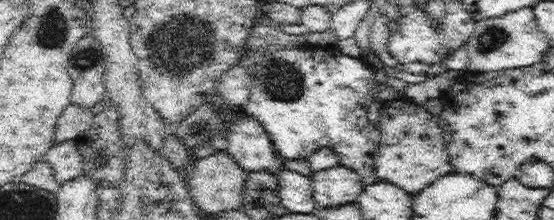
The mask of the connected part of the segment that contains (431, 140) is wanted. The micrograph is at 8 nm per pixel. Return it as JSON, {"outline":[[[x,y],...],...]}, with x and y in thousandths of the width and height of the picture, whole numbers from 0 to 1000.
{"outline":[[[722,441],[697,464],[688,491],[682,555],[690,636],[679,691],[679,791],[700,827],[718,836],[733,873],[758,873],[798,791],[819,782],[801,659],[792,536],[769,509],[760,482]]]}

